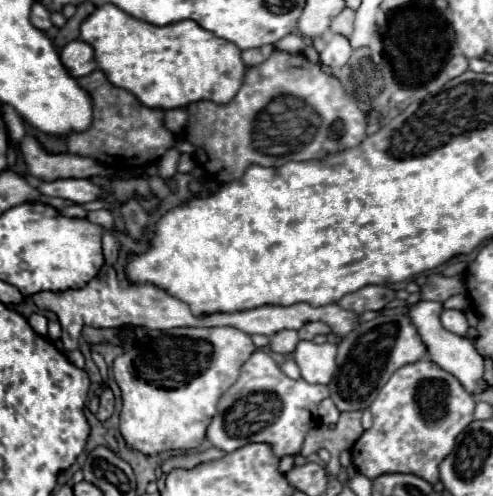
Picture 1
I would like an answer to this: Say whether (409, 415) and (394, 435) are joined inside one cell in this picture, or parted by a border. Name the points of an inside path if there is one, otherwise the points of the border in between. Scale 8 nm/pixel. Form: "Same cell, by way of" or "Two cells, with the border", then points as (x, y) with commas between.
Same cell, by way of (402, 425)

